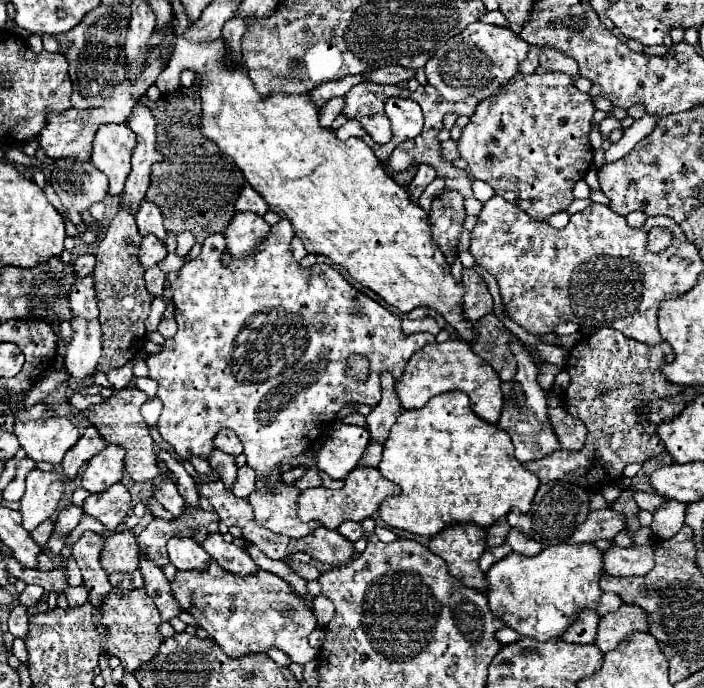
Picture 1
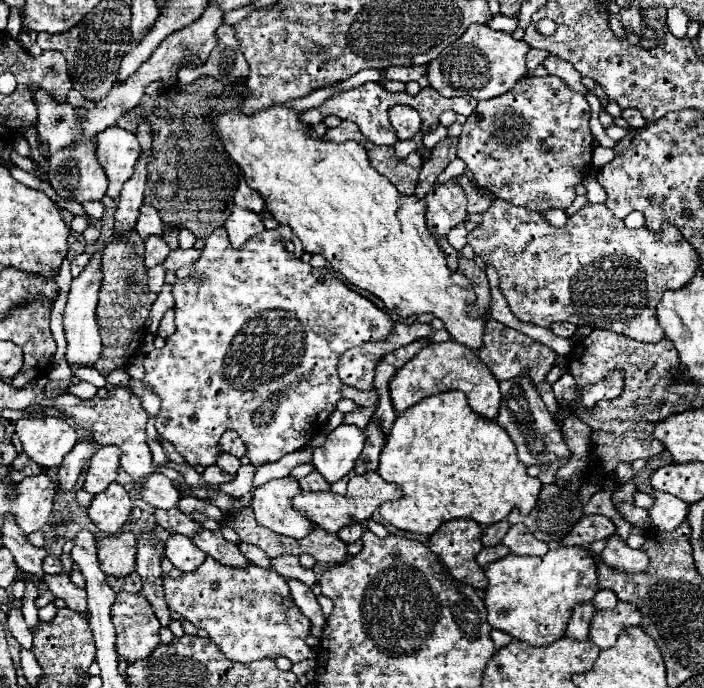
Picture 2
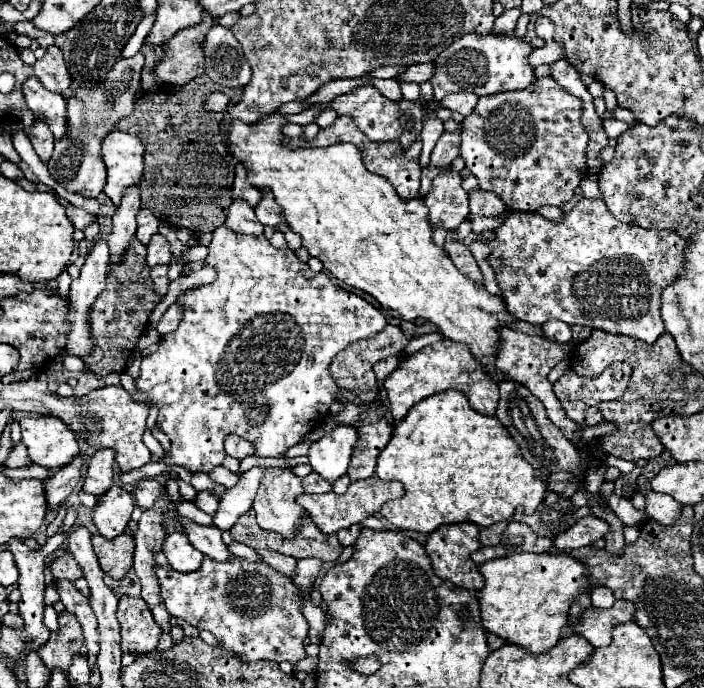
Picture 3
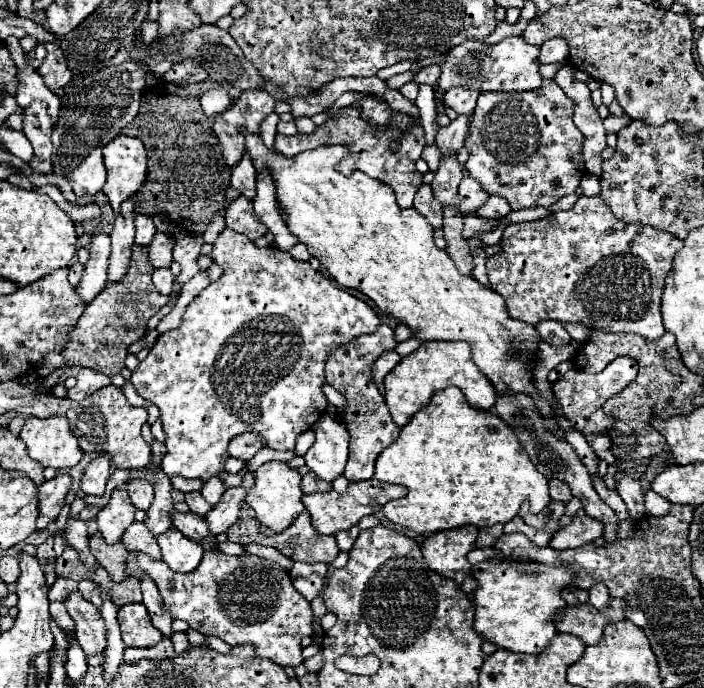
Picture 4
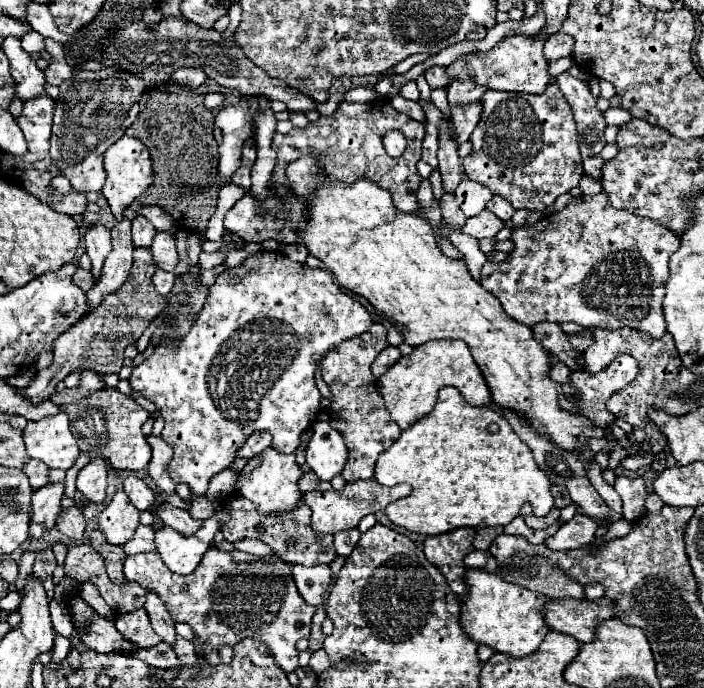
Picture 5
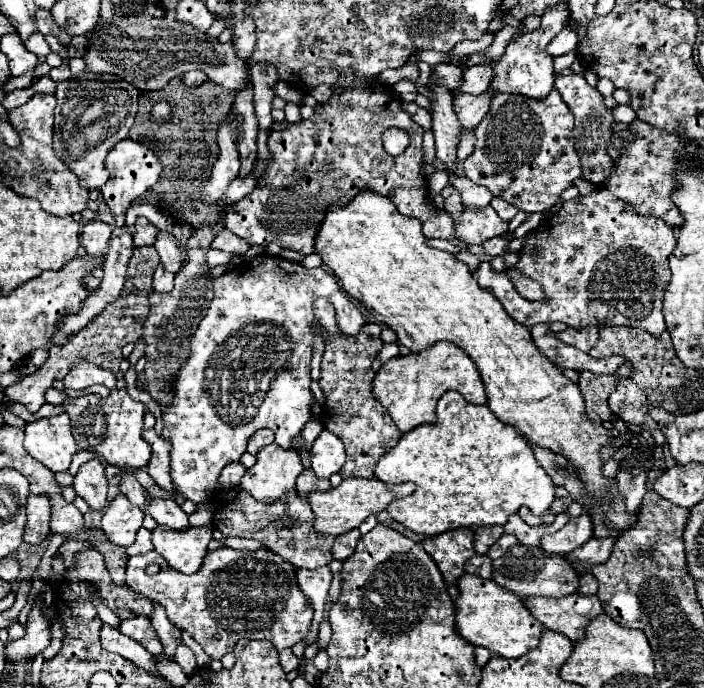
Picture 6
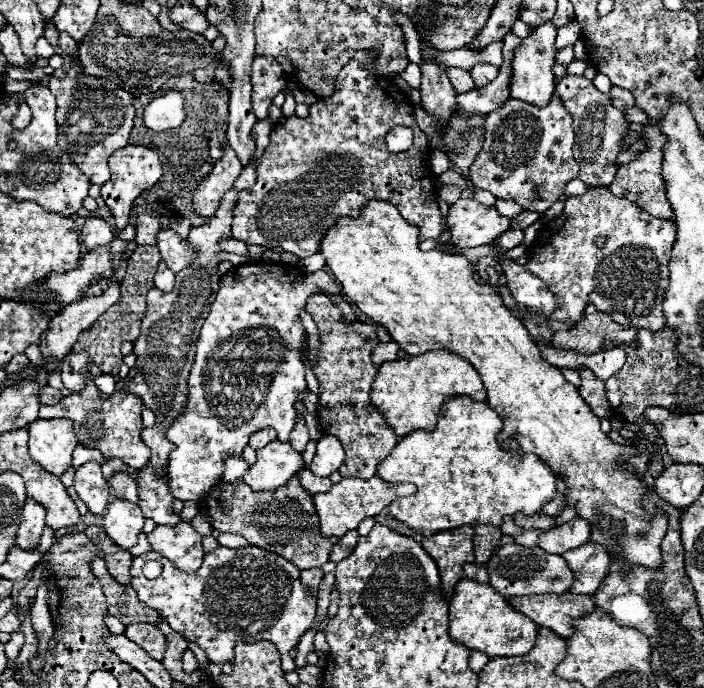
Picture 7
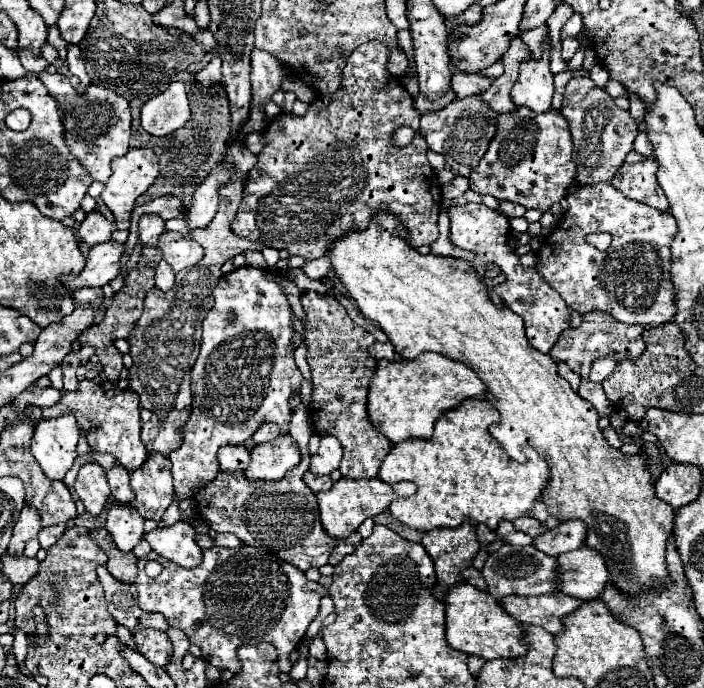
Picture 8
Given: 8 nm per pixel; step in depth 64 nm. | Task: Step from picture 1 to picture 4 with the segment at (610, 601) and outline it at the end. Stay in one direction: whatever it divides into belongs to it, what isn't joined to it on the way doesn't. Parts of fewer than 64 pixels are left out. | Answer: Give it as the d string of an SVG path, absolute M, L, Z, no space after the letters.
M596 584L588 592L590 592L590 604L592 606L606 608L606 602L610 600L610 594L608 594L608 588L604 584Z

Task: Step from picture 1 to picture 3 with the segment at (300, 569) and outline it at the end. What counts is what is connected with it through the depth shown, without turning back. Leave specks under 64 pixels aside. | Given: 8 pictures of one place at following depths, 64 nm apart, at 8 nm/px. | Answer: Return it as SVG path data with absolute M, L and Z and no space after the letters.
M256 550L256 554L258 554L266 564L270 564L272 568L276 568L276 570L278 570L278 572L282 572L284 576L292 578L294 568L296 568L296 558L284 556L284 554L274 552L274 550Z

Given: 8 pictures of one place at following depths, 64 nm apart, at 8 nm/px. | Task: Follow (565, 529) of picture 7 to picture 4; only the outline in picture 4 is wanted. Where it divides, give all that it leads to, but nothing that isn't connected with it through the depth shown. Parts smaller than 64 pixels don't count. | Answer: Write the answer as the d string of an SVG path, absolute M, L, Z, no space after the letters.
M574 516L572 522L564 528L560 528L552 540L550 540L550 548L554 550L566 550L566 548L578 548L578 546L584 546L584 544L590 544L594 542L596 538L600 538L604 532L604 526L590 518L590 516Z

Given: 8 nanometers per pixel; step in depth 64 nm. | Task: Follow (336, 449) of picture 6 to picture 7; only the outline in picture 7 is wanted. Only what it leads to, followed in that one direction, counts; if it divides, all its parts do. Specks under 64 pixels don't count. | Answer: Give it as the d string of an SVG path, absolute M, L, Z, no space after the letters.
M324 434L318 440L318 448L316 448L316 456L310 464L310 470L316 476L330 476L332 472L336 472L342 466L344 460L344 448L338 442L336 436Z

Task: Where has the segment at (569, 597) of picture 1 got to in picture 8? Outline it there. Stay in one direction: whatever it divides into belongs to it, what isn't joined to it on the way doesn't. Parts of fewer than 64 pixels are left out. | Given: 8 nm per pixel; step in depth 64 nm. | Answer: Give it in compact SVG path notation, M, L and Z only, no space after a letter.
M458 584L448 590L446 600L446 642L454 650L468 656L480 656L484 660L494 658L520 658L526 654L526 644L522 642L522 624L500 608L496 598L488 592L474 588L472 584Z

